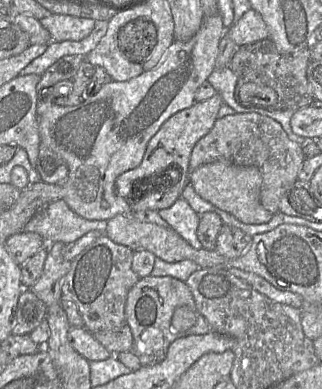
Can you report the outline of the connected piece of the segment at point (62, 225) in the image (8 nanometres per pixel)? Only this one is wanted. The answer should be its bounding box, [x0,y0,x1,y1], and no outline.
[24,199,107,244]

